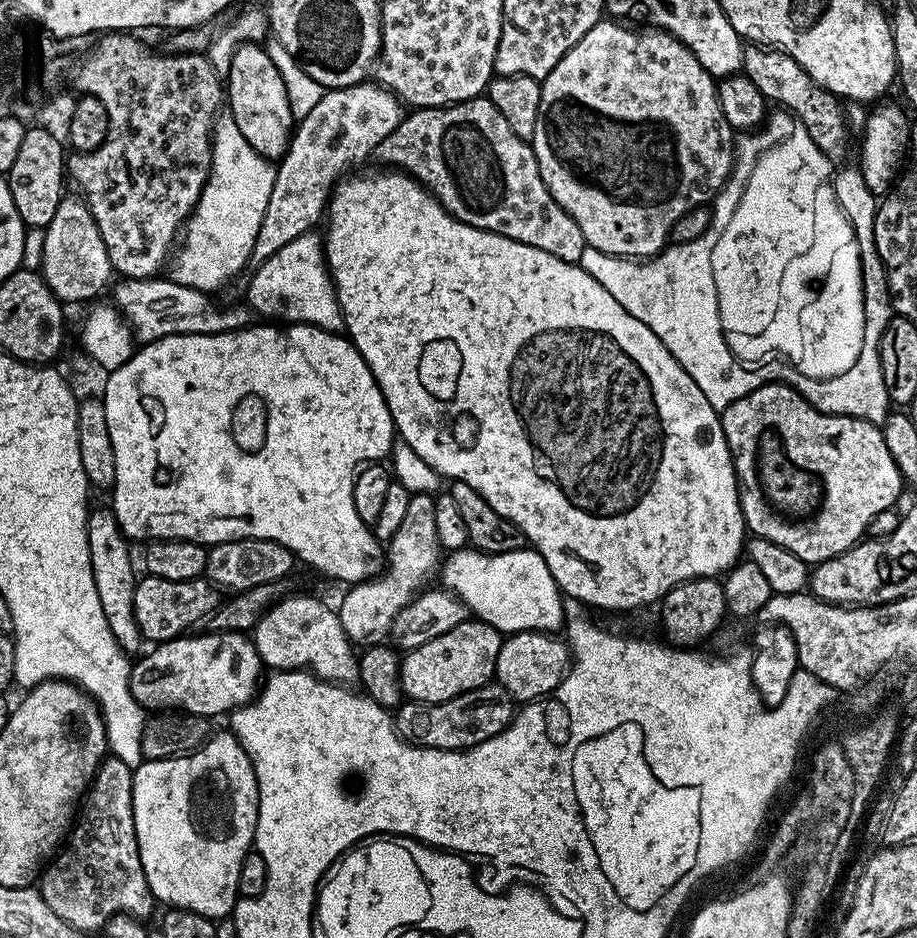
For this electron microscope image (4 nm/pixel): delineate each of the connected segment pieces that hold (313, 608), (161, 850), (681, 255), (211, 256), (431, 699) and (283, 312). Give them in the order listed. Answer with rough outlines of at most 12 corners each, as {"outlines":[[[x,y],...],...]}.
{"outlines":[[[285,595],[255,626],[261,665],[360,679],[339,611]],[[231,731],[132,774],[153,897],[233,915],[258,822]],[[791,112],[708,231],[579,265],[710,406],[789,384],[880,426],[872,285]],[[230,114],[170,279],[211,293],[245,271],[273,161]],[[469,618],[400,661],[409,700],[493,683],[505,637]],[[294,238],[251,273],[276,322],[344,328],[324,241]]]}

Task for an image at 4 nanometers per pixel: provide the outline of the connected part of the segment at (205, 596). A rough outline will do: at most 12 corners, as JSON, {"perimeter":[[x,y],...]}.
{"perimeter":[[207,579],[136,581],[145,641],[175,640],[222,602]]}

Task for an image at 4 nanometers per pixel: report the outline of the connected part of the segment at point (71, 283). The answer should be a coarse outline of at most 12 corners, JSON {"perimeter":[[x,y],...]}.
{"perimeter":[[65,195],[38,271],[65,305],[95,301],[114,273],[98,222]]}

